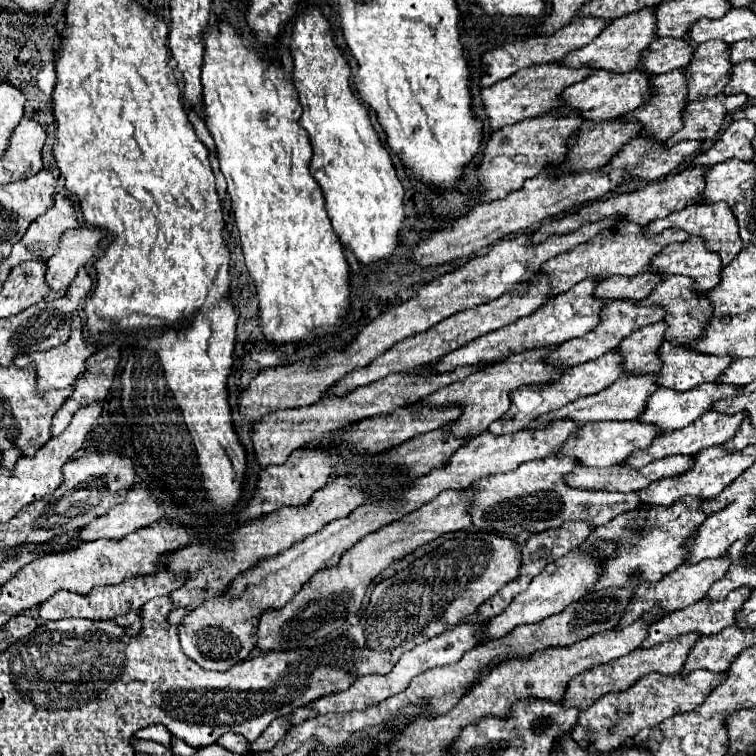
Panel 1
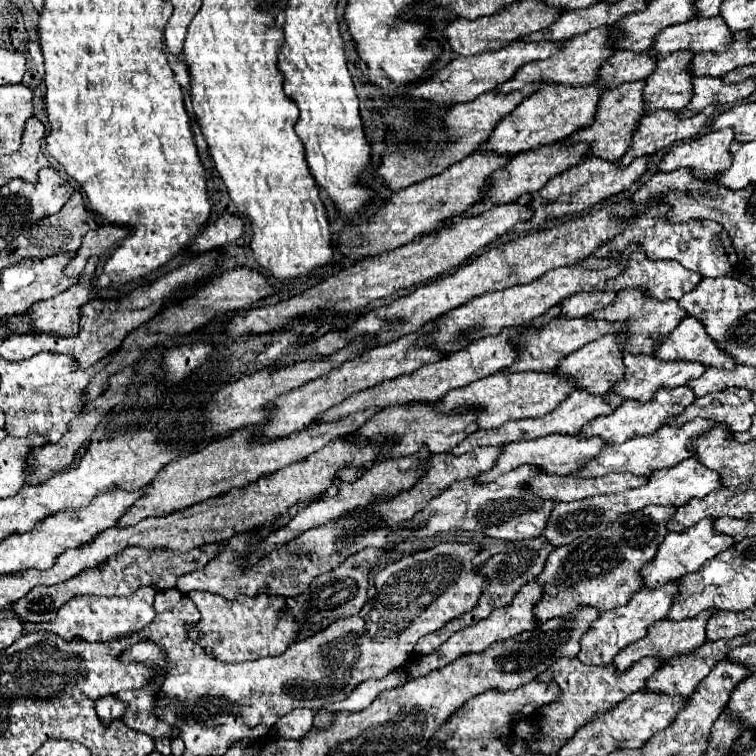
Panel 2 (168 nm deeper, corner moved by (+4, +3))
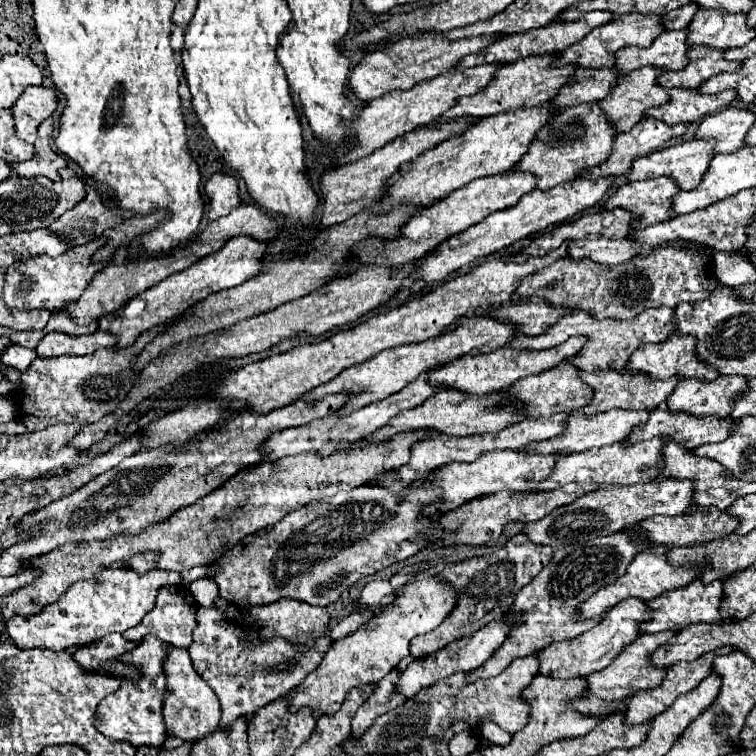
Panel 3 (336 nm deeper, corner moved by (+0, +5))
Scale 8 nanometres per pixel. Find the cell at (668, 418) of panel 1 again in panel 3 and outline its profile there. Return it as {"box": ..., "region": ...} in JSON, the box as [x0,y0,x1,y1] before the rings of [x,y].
{"box":[525,409,649,455],"region":[[[611,409],[603,415],[595,415],[595,419],[587,419],[583,413],[579,415],[571,415],[565,421],[565,429],[561,435],[547,439],[547,441],[539,441],[539,443],[531,443],[525,447],[525,453],[539,453],[539,455],[569,455],[569,453],[581,453],[587,451],[591,447],[603,447],[603,445],[613,445],[623,441],[629,433],[631,427],[637,427],[639,423],[643,423],[643,419],[647,419],[649,411],[623,411],[623,409]]]}

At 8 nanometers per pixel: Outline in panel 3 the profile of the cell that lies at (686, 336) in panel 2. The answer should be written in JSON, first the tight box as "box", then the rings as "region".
{"box":[627,335,719,381],"region":[[[671,335],[665,343],[647,343],[639,351],[631,355],[627,361],[627,371],[645,373],[651,379],[697,379],[697,381],[713,381],[719,375],[703,363],[695,363],[695,355],[691,355],[691,347],[695,347],[695,339],[679,339],[679,335]]]}

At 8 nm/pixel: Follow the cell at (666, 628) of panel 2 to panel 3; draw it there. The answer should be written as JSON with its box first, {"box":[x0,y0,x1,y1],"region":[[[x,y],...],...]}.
{"box":[577,631,673,715],"region":[[[665,631],[659,635],[639,635],[633,643],[629,643],[627,647],[621,649],[621,653],[613,659],[613,663],[609,667],[605,667],[603,671],[595,671],[591,675],[585,677],[587,681],[587,699],[583,699],[577,705],[577,711],[581,715],[611,715],[611,713],[623,713],[625,705],[623,701],[631,695],[635,695],[637,691],[645,691],[645,689],[655,689],[661,681],[665,671],[655,671],[649,663],[647,663],[647,655],[651,651],[655,651],[655,647],[661,647],[665,643],[665,639],[673,637],[673,631]]]}

